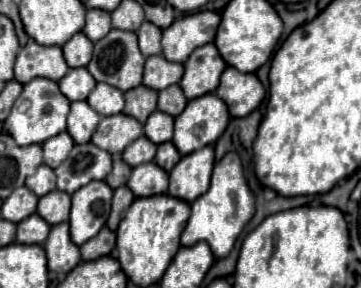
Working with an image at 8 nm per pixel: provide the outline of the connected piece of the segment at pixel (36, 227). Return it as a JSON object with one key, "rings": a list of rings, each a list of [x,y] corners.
{"rings":[[[32,214],[18,224],[16,242],[20,242],[20,244],[44,244],[44,240],[48,236],[48,228],[50,226],[44,218],[40,218],[38,214]]]}

